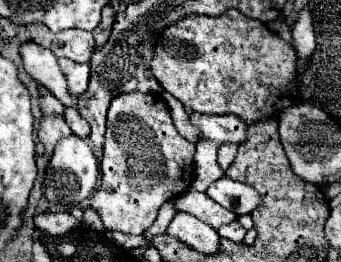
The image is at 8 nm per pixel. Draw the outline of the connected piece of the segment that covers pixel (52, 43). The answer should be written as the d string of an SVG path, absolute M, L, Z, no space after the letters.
M28 25L34 43L50 49L56 57L68 57L76 63L90 63L96 49L92 33L80 29L68 29L62 33L52 33L44 25Z

